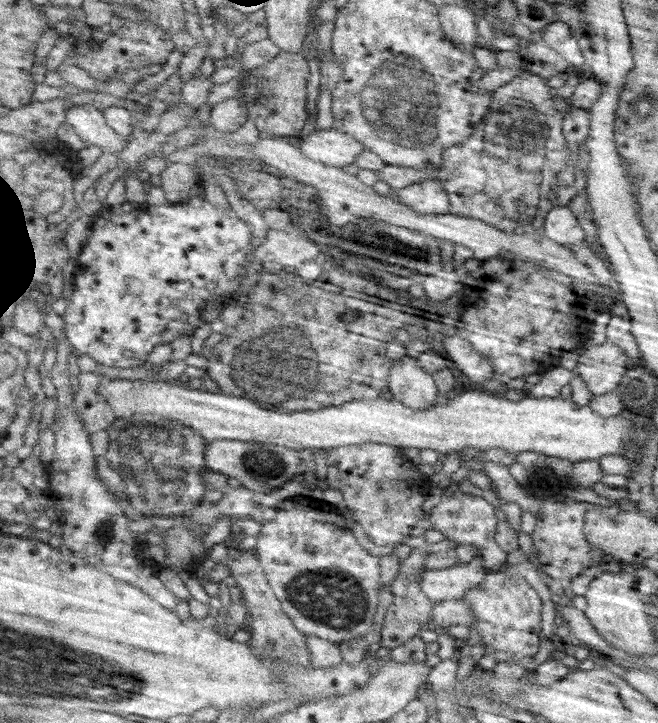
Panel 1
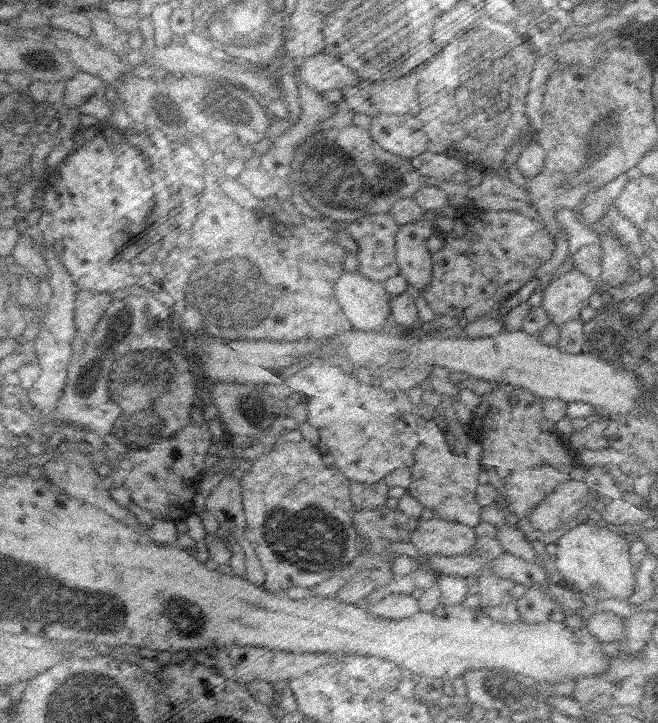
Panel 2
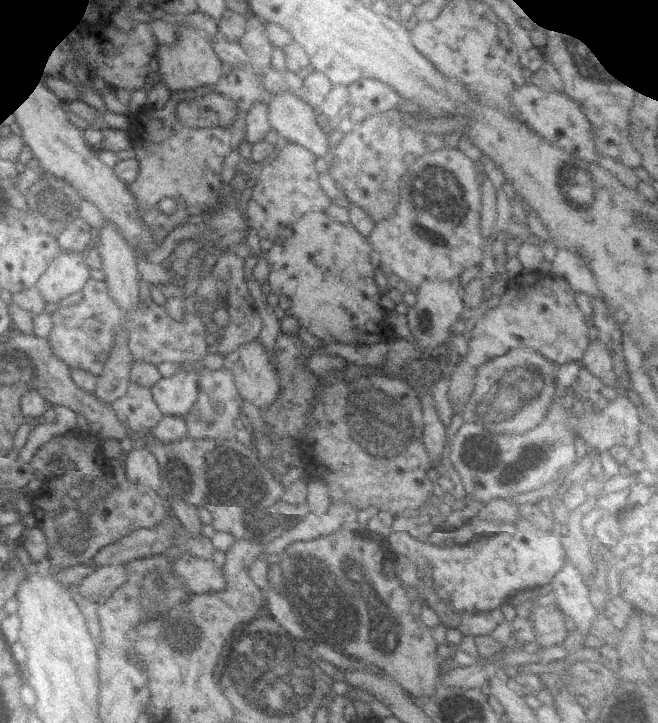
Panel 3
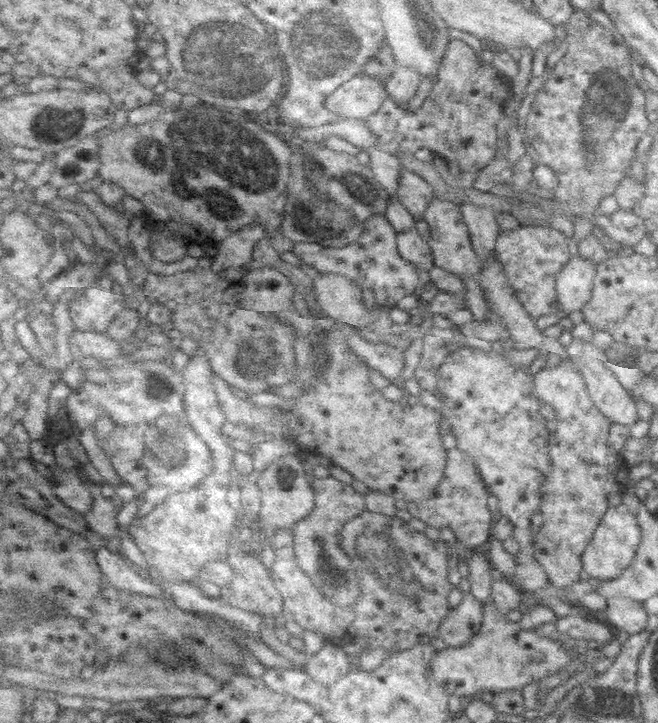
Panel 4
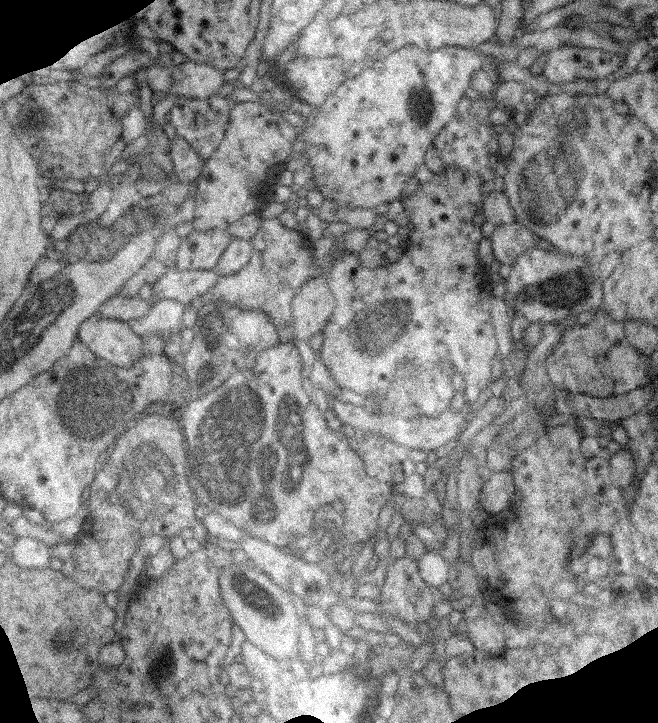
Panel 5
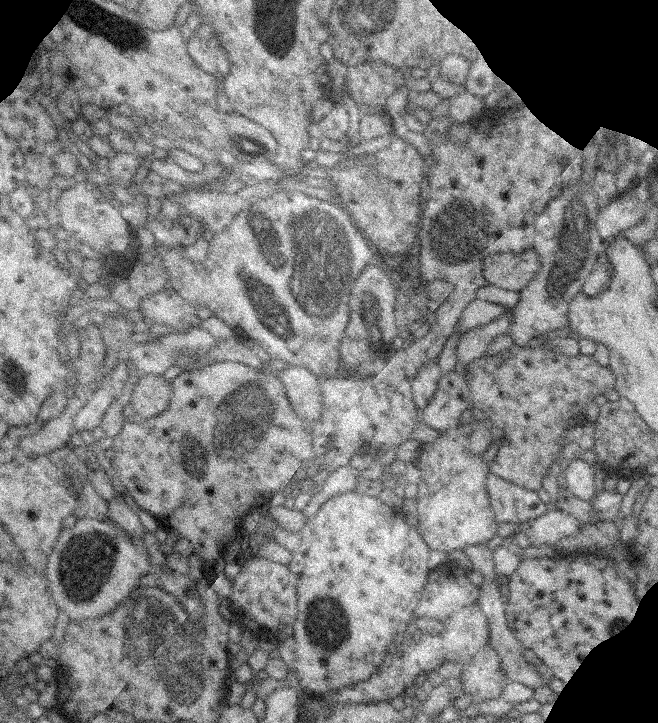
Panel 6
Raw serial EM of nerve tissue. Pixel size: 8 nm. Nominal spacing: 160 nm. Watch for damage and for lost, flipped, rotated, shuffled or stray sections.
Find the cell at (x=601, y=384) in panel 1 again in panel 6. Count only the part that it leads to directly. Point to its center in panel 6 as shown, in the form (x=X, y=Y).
(x=552, y=528)

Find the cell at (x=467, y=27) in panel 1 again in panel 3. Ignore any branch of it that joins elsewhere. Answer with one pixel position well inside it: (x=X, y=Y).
(x=101, y=581)

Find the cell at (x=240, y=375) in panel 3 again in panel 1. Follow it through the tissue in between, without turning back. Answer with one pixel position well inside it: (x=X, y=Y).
(x=411, y=383)

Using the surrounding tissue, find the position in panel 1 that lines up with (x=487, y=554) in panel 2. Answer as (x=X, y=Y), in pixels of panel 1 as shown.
(x=510, y=603)

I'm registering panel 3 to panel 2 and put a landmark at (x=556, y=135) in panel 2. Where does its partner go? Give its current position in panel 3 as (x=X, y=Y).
(x=7, y=413)

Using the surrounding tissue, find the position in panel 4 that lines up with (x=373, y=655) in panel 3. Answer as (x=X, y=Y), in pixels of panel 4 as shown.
(x=149, y=130)

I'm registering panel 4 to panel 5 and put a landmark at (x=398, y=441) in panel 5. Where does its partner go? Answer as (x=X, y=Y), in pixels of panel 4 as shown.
(x=202, y=313)

